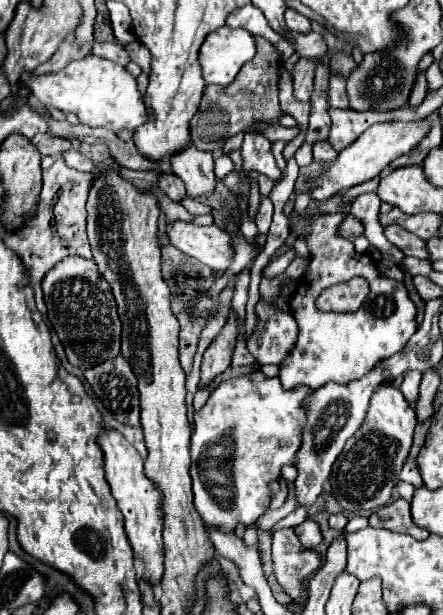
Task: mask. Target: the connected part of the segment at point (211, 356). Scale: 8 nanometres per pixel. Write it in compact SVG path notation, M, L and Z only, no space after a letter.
M230 312L226 326L214 338L214 342L208 346L208 350L204 352L198 388L210 386L230 366L232 350L234 350L234 344L236 344L236 334L238 334L236 332L236 316L234 316L234 312Z

